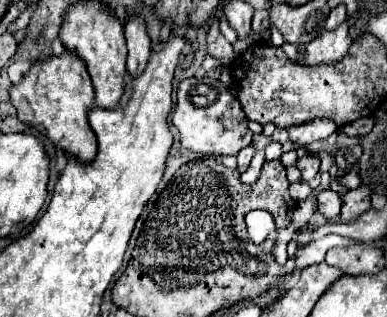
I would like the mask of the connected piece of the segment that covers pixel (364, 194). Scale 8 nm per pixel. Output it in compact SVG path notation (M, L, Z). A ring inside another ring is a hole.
M361 184L355 190L347 190L345 194L341 194L343 206L341 206L341 220L349 222L349 220L357 220L359 214L363 214L365 210L371 208L371 192L367 192L367 186Z

